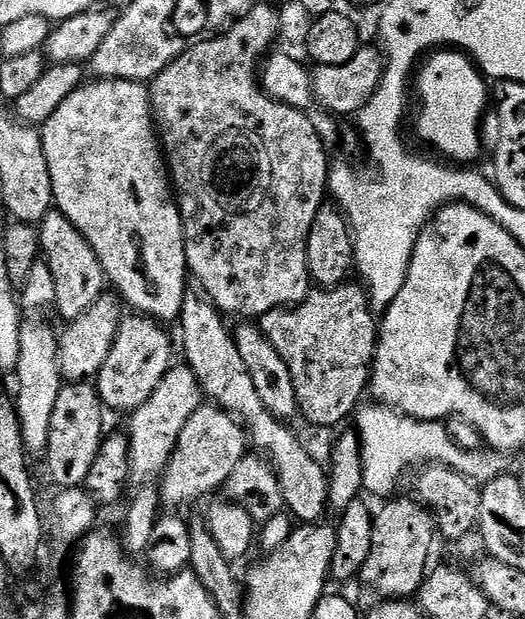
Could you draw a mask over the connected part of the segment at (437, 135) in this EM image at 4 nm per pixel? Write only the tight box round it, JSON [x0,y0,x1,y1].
[415,84,489,166]

